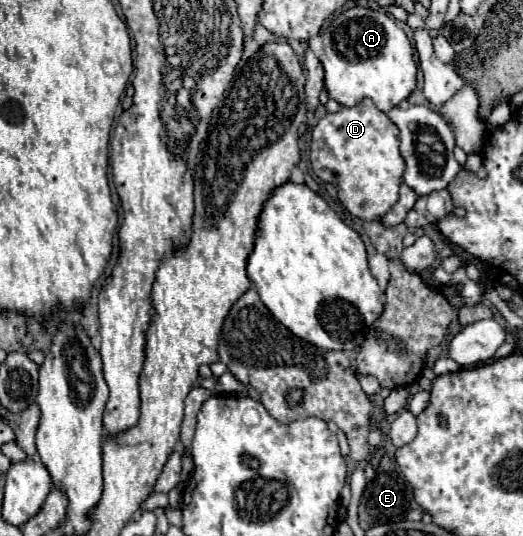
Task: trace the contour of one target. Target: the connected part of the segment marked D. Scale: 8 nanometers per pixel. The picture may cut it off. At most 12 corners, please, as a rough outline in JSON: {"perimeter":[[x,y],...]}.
{"perimeter":[[371,100],[325,114],[311,166],[353,216],[399,198],[399,128]]}

